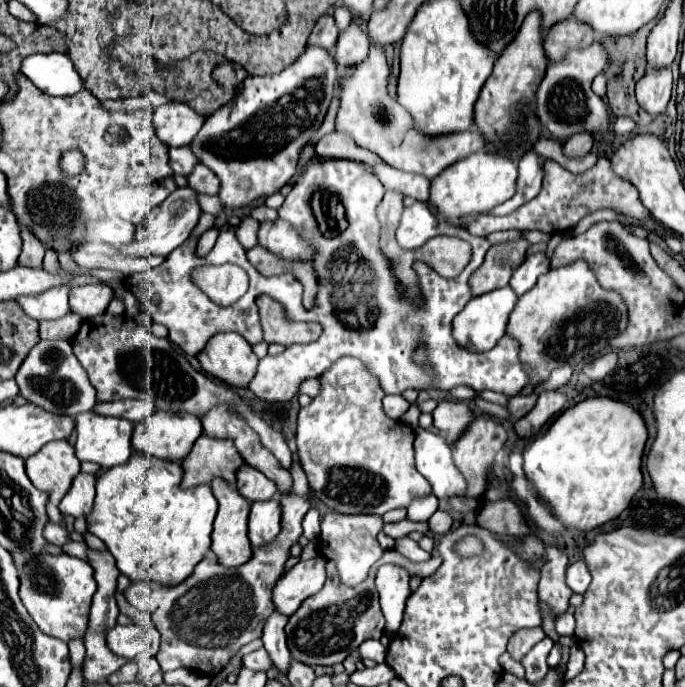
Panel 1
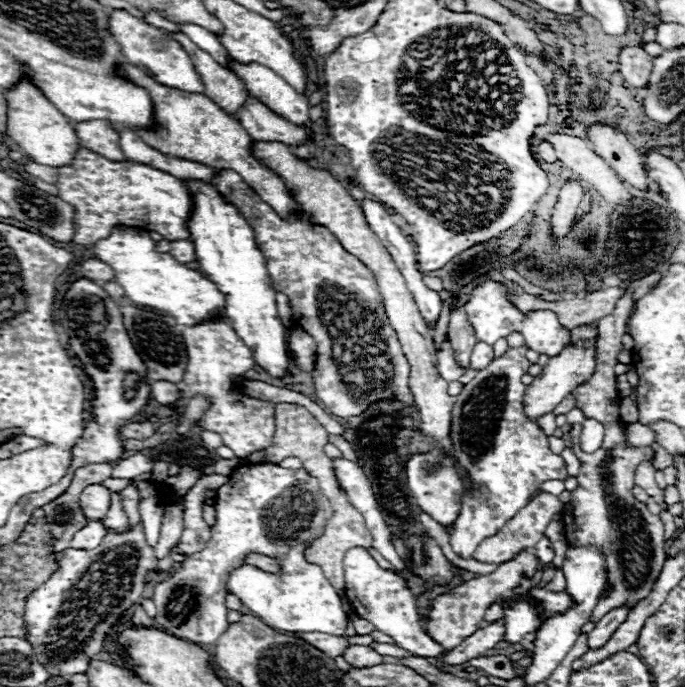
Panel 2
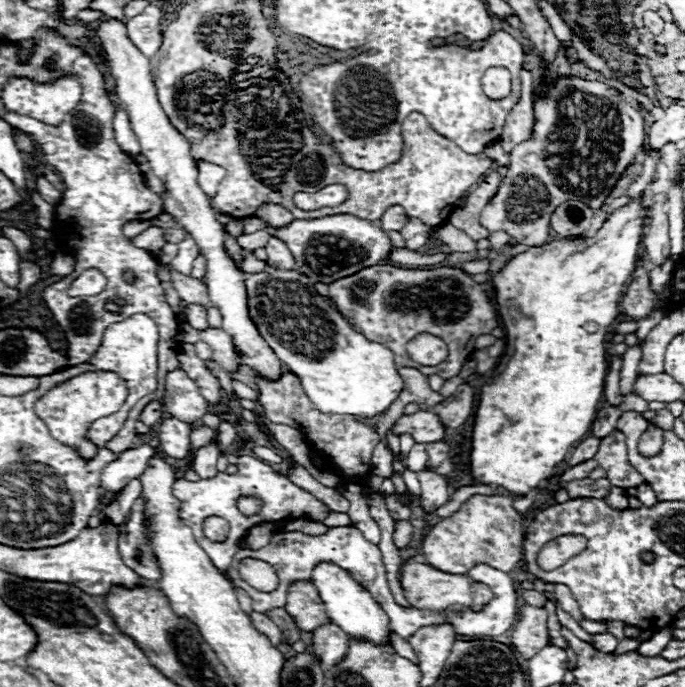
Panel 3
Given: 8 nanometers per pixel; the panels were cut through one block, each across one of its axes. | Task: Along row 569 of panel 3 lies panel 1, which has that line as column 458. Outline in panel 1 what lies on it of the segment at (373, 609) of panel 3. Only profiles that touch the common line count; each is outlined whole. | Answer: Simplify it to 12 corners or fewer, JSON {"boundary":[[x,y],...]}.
{"boundary":[[510,286],[472,298],[454,338],[474,352],[506,334],[516,306]]}

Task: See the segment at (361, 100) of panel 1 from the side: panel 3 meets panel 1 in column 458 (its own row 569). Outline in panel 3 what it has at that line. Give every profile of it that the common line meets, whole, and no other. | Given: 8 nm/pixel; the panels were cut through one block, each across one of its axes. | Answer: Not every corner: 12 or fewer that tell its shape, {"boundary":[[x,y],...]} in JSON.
{"boundary":[[138,498],[120,530],[120,556],[144,580],[162,574],[148,544]]}

